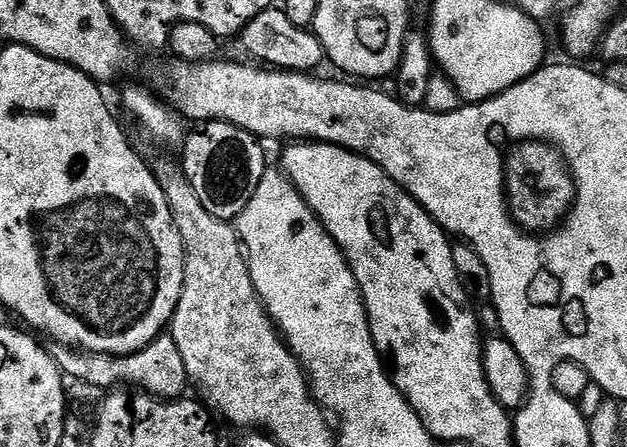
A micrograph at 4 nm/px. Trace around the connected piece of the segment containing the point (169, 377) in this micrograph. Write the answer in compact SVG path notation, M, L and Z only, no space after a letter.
M170 334L157 337L149 346L137 350L128 356L98 356L95 352L85 352L68 348L58 342L50 345L49 351L53 362L63 371L64 377L76 380L79 384L88 384L91 388L102 390L119 390L124 386L134 386L148 396L158 396L161 400L177 400L189 388L185 358L181 358L181 350L177 350L177 342L173 342Z

